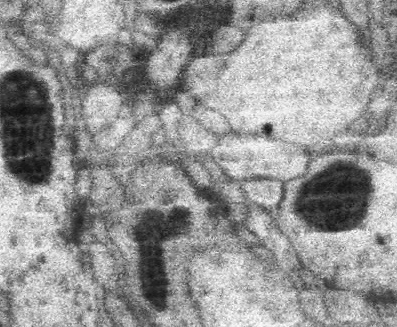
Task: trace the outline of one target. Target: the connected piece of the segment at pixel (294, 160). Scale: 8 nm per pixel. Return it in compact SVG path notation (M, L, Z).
M227 133L219 139L219 145L211 151L215 163L233 179L249 179L249 177L271 177L271 179L281 179L281 181L291 181L295 177L301 177L309 163L311 157L305 147L285 143L285 141L273 141L265 135L235 135Z

